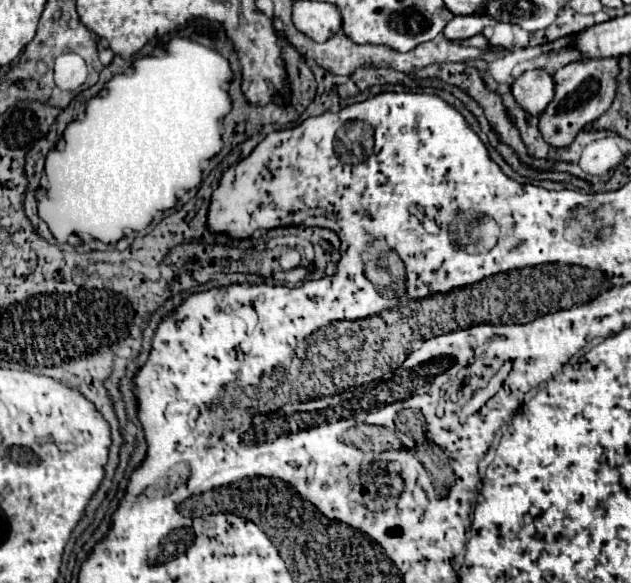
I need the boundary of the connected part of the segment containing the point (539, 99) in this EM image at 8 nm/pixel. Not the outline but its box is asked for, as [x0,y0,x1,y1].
[512,68,554,116]

